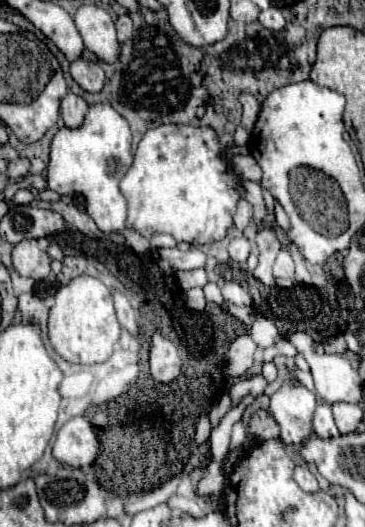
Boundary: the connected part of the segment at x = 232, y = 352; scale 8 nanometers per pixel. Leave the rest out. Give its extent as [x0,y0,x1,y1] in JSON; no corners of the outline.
[227,334,255,376]

